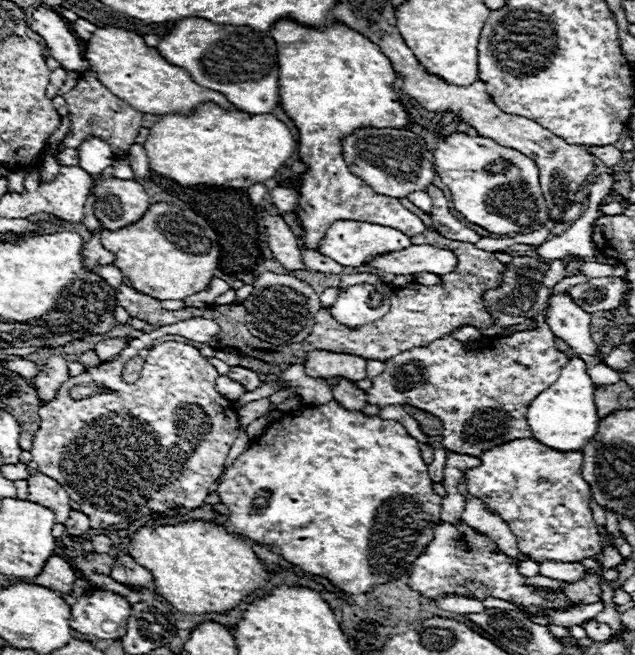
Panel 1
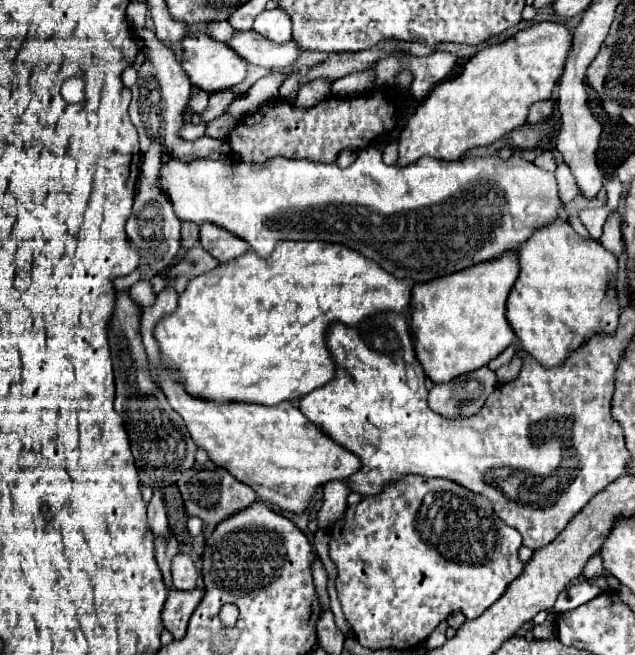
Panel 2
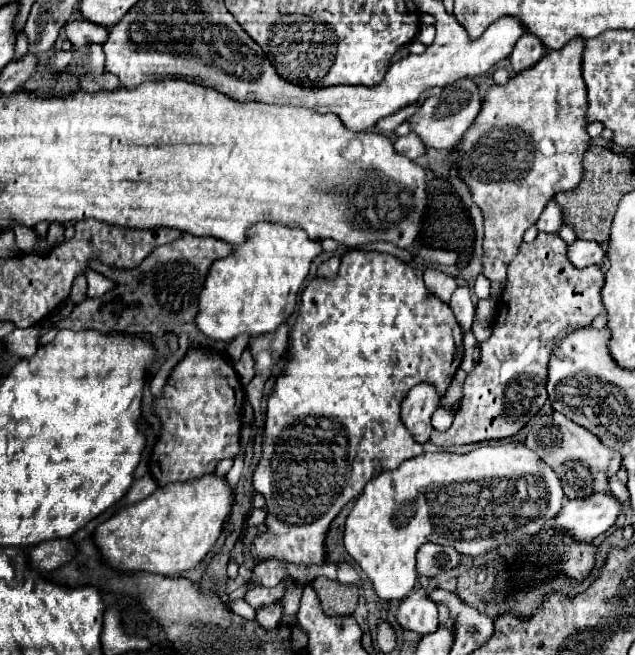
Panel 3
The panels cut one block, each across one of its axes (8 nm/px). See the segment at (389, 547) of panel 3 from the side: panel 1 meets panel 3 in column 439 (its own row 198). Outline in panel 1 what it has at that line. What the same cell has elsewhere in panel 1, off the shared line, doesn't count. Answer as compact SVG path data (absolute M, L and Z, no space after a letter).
M454 132L434 150L434 166L452 192L454 208L472 224L494 234L524 234L548 220L546 200L538 182L538 166L518 150L498 146L490 138Z

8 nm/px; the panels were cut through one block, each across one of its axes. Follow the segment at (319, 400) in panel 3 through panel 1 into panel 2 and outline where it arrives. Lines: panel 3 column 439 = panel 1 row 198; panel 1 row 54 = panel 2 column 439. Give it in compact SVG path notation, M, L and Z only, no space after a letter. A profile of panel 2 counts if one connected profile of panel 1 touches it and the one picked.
M508 252L494 262L470 266L426 284L414 284L408 308L414 352L424 374L434 384L446 384L460 374L486 366L516 340L506 320L506 298L516 276L516 254Z

